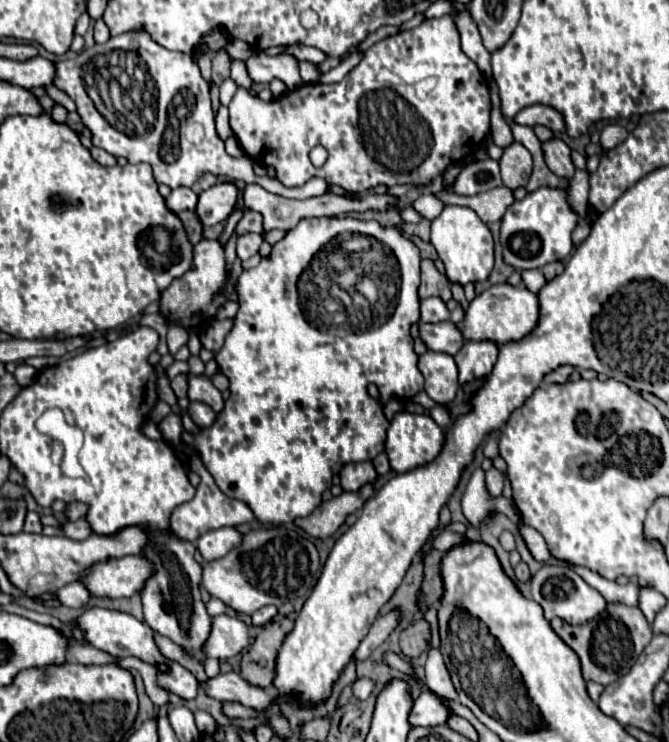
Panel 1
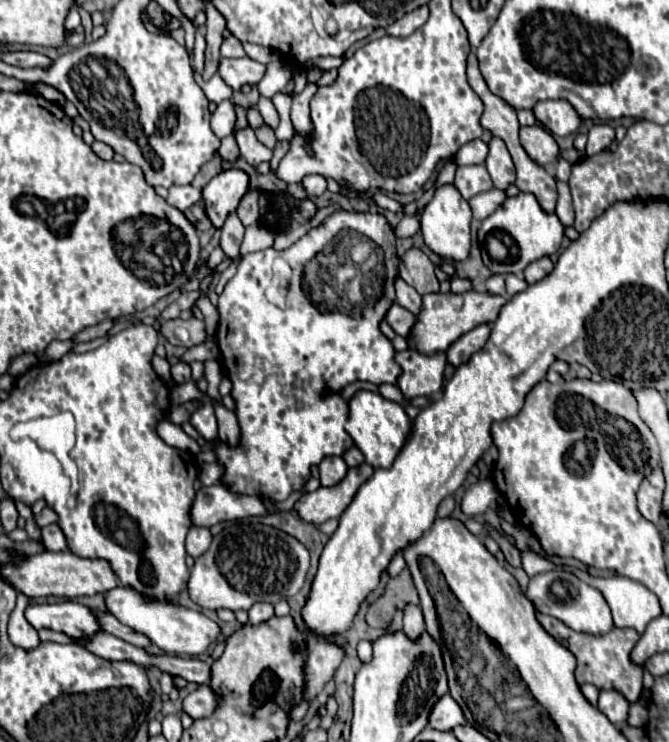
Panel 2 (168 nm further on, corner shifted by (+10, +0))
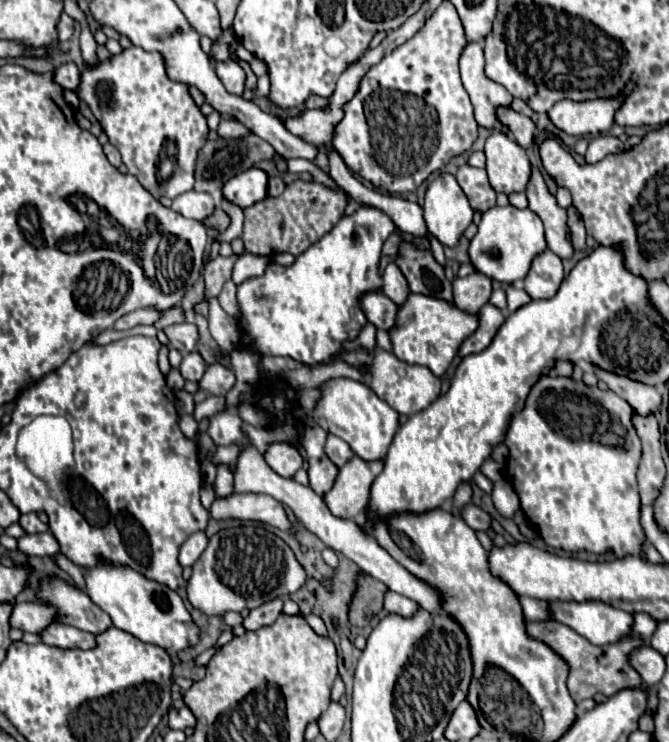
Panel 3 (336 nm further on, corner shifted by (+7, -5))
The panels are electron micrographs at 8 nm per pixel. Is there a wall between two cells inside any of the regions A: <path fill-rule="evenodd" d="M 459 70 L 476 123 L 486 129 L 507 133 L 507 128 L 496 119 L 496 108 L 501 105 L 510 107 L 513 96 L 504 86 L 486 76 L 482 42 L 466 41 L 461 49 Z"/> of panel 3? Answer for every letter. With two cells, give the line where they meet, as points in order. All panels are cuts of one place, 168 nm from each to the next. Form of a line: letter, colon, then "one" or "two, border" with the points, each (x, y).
A: one

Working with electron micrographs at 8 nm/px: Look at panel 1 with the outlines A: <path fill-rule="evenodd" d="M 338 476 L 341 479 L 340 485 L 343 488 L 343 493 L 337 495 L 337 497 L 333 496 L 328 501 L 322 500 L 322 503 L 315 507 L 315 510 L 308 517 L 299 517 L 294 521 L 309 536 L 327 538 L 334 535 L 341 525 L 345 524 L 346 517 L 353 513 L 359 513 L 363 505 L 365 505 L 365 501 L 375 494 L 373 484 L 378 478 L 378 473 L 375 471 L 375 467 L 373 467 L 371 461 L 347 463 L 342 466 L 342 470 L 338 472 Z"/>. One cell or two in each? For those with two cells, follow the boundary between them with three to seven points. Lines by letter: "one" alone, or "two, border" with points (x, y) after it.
A: two, border (373, 482), (367, 482), (357, 490), (343, 491)

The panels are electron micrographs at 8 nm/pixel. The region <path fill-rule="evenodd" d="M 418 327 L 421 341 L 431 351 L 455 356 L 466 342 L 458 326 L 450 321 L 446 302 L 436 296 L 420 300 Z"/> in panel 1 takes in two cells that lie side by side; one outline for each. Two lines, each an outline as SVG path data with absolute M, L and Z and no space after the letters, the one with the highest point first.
M433 296L420 300L420 322L441 323L450 319L450 309L443 299Z
M450 319L441 323L418 322L418 327L421 341L431 351L455 356L466 342L461 330Z

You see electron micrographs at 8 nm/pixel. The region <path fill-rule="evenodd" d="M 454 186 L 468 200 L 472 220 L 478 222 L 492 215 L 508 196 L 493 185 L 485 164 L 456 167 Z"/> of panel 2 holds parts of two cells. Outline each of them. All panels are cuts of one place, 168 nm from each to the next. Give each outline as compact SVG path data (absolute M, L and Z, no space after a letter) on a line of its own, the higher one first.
M485 164L456 167L454 186L466 199L494 187Z
M494 186L487 191L468 198L469 208L472 211L472 220L483 222L483 219L492 215L497 207L504 203L507 196L505 190L496 189Z

